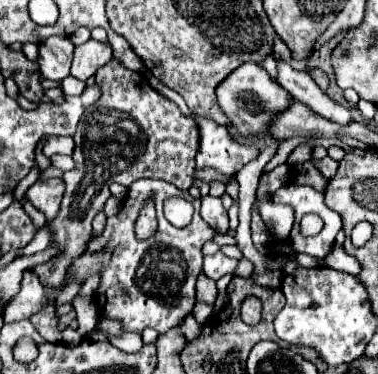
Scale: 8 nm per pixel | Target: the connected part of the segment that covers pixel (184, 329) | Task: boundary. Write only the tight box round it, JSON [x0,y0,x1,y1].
[180,315,203,341]

